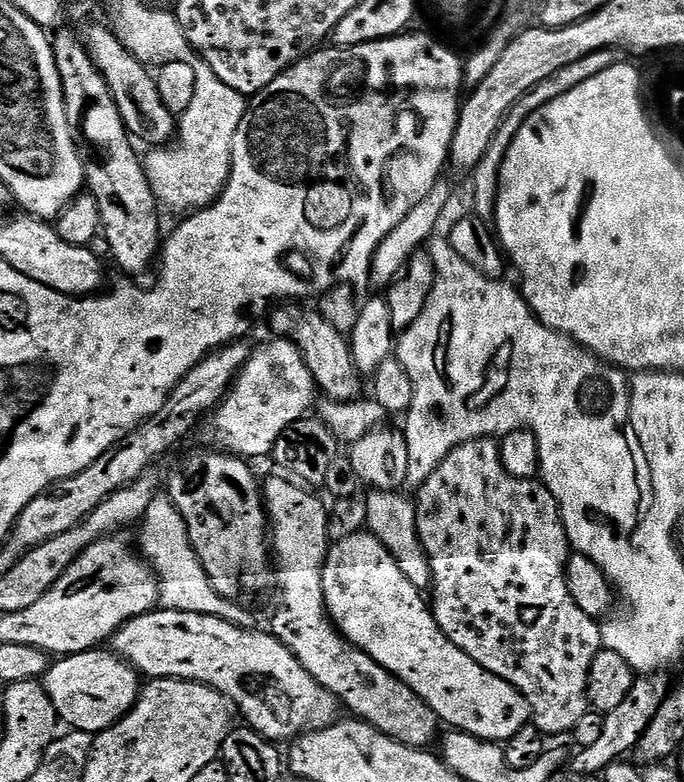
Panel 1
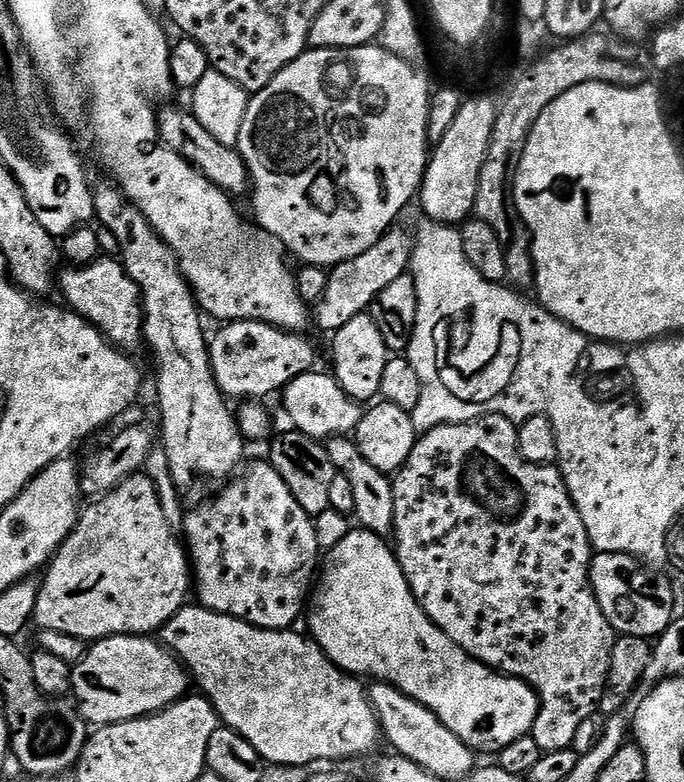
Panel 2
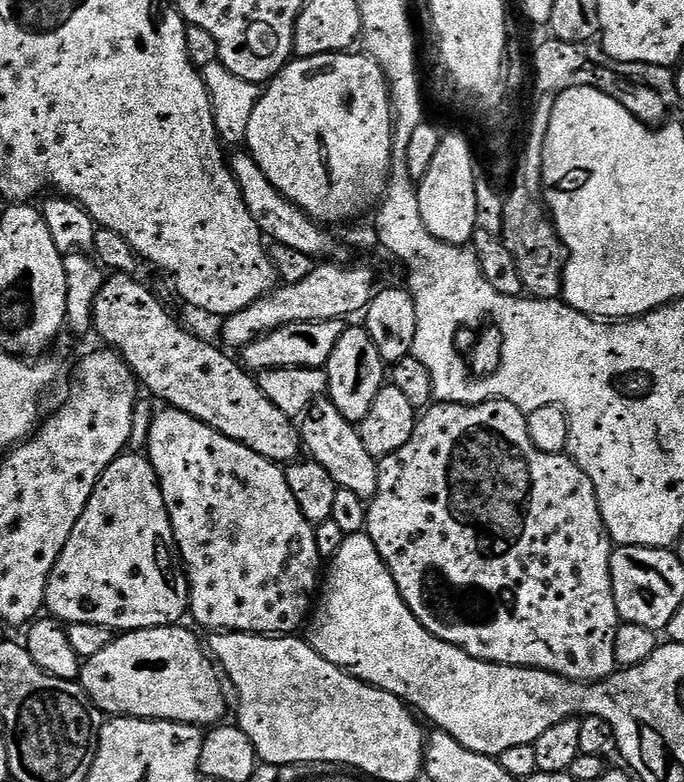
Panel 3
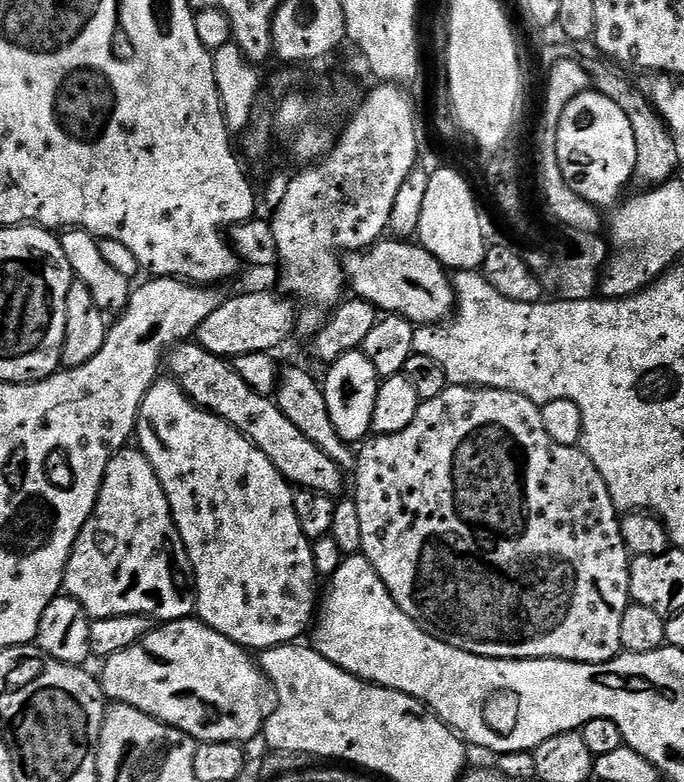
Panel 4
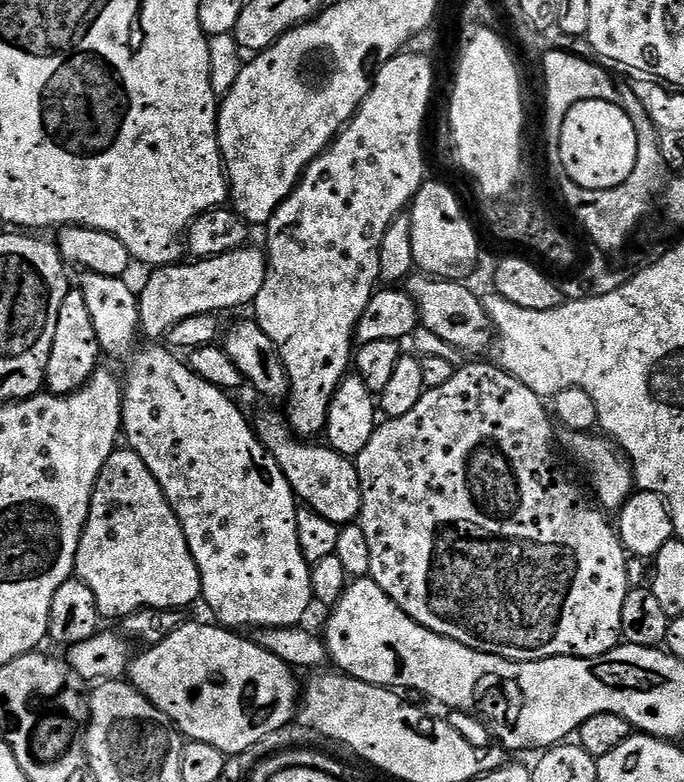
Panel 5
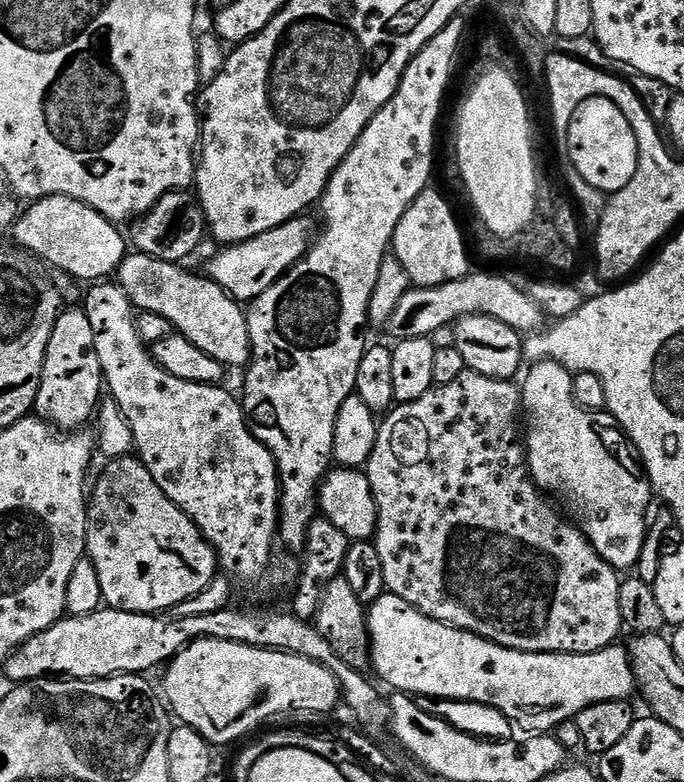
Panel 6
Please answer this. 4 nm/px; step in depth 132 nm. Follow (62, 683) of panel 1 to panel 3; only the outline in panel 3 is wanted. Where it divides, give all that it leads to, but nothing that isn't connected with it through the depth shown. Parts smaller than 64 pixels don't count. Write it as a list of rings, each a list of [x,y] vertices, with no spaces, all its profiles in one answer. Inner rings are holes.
[[[163,624],[161,625],[160,628],[137,628],[135,632],[124,632],[123,634],[117,635],[114,639],[112,639],[111,642],[109,642],[109,644],[107,644],[105,648],[103,648],[102,650],[98,650],[98,654],[94,654],[93,656],[87,657],[87,659],[83,661],[83,664],[80,670],[80,675],[78,677],[78,683],[80,687],[84,689],[84,692],[85,694],[87,694],[89,701],[91,701],[91,703],[95,705],[95,707],[99,709],[99,711],[101,708],[102,711],[108,712],[104,714],[119,714],[122,716],[138,716],[140,717],[141,720],[177,720],[178,722],[182,722],[183,724],[195,724],[197,726],[205,726],[204,724],[208,724],[208,723],[209,723],[208,725],[211,725],[213,722],[216,722],[216,721],[211,722],[211,720],[218,719],[219,716],[222,715],[224,712],[224,692],[222,689],[220,689],[221,677],[218,675],[217,665],[213,663],[213,661],[210,659],[209,653],[206,651],[205,645],[204,645],[204,648],[202,645],[200,645],[199,638],[196,637],[195,634],[192,633],[190,629],[180,628],[180,627],[184,627],[184,626],[177,626],[176,624]]]

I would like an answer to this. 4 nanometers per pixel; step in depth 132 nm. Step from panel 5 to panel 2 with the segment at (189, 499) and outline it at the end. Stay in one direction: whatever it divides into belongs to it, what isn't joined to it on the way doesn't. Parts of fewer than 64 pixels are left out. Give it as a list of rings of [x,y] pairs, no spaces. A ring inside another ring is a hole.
[[[270,462],[250,464],[217,500],[208,500],[197,512],[185,515],[182,536],[194,573],[194,596],[210,611],[233,616],[255,628],[288,630],[299,616],[301,619],[305,615],[322,564],[322,549],[318,546],[313,517],[298,506],[294,494],[290,494],[290,486],[282,482],[282,474]]]

